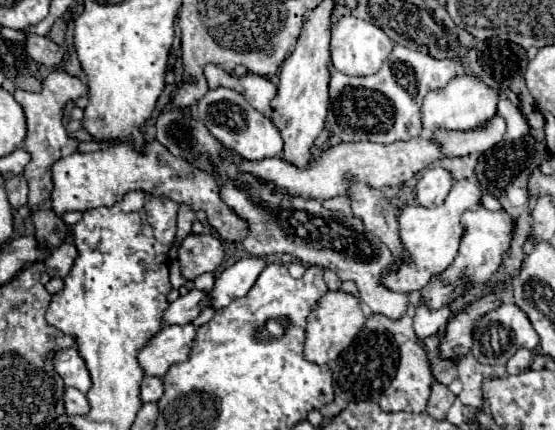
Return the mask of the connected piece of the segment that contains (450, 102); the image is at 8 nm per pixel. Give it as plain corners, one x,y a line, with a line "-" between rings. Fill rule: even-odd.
459,74
445,88
427,94
421,110
425,132
437,132
437,130
469,132
469,130
483,128
497,114
497,102
499,102
499,92
493,86
487,86
477,76

